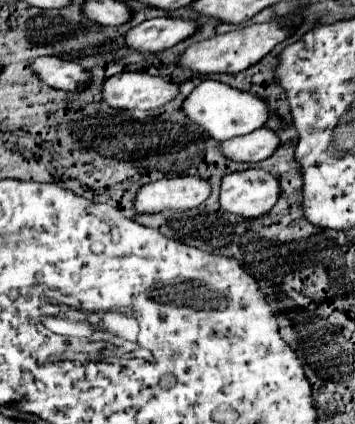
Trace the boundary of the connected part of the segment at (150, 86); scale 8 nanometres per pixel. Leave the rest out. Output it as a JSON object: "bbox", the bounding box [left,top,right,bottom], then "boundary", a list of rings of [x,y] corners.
{"bbox":[100,72,178,110],"boundary":[[[120,72],[102,84],[100,98],[110,108],[154,110],[178,94],[178,86],[146,72]]]}

